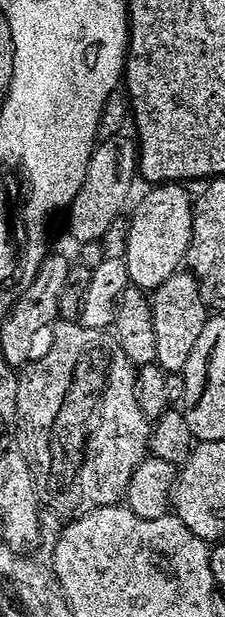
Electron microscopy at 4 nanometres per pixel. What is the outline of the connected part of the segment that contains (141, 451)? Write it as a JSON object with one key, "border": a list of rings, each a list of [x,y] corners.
{"border":[[[57,321],[53,326],[53,343],[50,350],[32,365],[23,367],[22,373],[16,380],[16,436],[18,449],[28,462],[32,479],[36,485],[36,493],[45,507],[48,506],[56,514],[61,514],[64,520],[81,518],[86,512],[103,506],[115,506],[125,497],[131,474],[135,472],[141,461],[149,457],[150,447],[150,419],[144,415],[142,408],[138,408],[136,395],[137,367],[132,365],[126,352],[122,352],[120,343],[108,330],[86,328],[74,322]]]}

